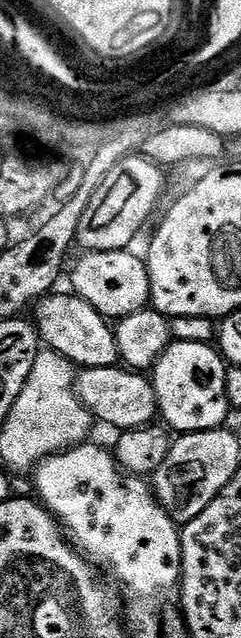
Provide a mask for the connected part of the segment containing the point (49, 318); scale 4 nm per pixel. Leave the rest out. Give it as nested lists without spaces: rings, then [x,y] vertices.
[[[49,294],[34,304],[34,323],[45,349],[52,349],[68,359],[77,369],[110,368],[119,361],[118,346],[113,327],[107,317],[101,315],[90,302],[75,294],[56,296]]]

